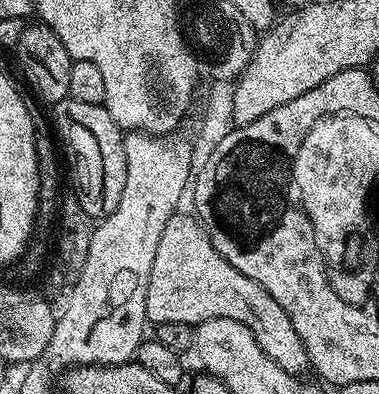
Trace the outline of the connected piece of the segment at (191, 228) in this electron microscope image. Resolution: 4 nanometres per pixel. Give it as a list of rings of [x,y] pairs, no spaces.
[[[175,213],[169,220],[169,224],[165,224],[165,232],[161,232],[161,244],[157,244],[157,256],[153,256],[153,272],[147,293],[148,323],[186,322],[198,324],[214,318],[237,320],[241,324],[245,324],[245,328],[249,328],[249,332],[253,332],[257,344],[261,346],[261,352],[265,352],[265,356],[269,356],[269,360],[281,364],[281,368],[285,368],[285,372],[302,375],[303,369],[306,371],[309,366],[305,344],[301,344],[301,336],[297,336],[297,328],[293,328],[293,320],[289,320],[289,316],[285,316],[285,308],[281,308],[281,304],[277,304],[277,300],[273,300],[273,296],[269,296],[269,292],[265,292],[265,288],[261,288],[261,284],[257,284],[253,280],[249,280],[249,276],[237,272],[237,268],[233,268],[233,264],[229,264],[229,260],[225,260],[225,256],[221,256],[221,252],[217,252],[217,248],[213,248],[205,228],[199,223],[194,213],[183,213]]]

